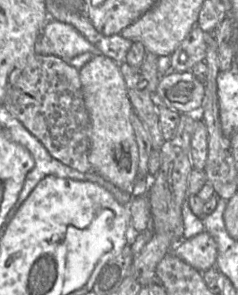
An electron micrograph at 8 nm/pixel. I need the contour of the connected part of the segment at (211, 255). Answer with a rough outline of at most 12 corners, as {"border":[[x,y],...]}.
{"border":[[206,231],[171,252],[201,273],[216,267],[217,245]]}

